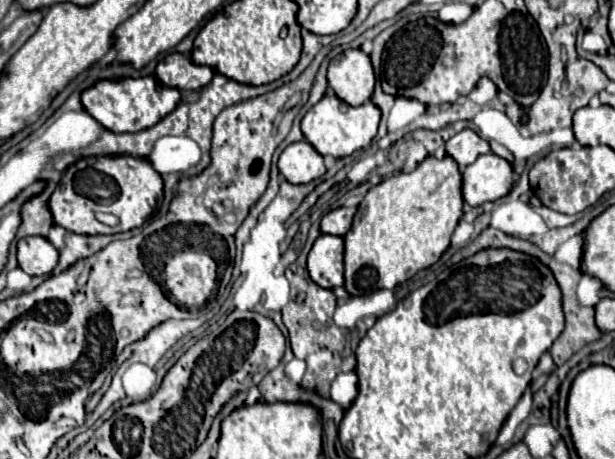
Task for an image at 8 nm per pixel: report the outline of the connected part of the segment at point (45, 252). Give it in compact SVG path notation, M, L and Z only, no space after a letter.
M42 236L18 240L18 262L28 276L50 274L58 264L58 250Z

